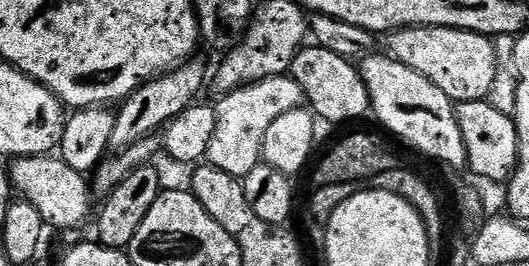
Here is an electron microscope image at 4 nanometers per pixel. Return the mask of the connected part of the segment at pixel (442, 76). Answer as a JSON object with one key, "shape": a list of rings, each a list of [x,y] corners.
{"shape":[[[405,27],[388,36],[388,54],[439,85],[454,104],[488,100],[497,76],[497,45],[490,36],[446,27]]]}

